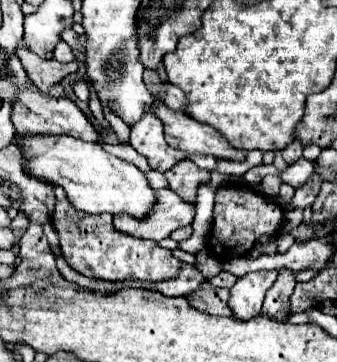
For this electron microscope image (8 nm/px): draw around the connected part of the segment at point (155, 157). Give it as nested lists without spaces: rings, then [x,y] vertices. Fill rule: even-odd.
[[[150,108],[142,120],[132,126],[132,136],[130,136],[130,146],[142,154],[150,168],[156,172],[166,172],[170,170],[176,162],[180,160],[192,160],[198,168],[212,170],[216,166],[216,158],[208,154],[184,154],[172,146],[166,144],[164,132],[162,132],[162,122],[154,116],[154,110]]]

